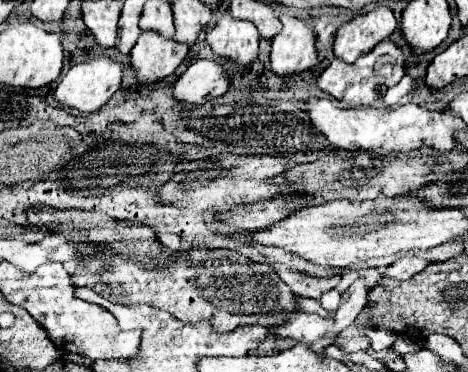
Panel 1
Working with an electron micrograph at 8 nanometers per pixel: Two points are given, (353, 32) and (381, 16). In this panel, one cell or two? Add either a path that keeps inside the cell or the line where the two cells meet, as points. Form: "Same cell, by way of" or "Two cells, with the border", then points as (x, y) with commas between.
Same cell, by way of (366, 23)

